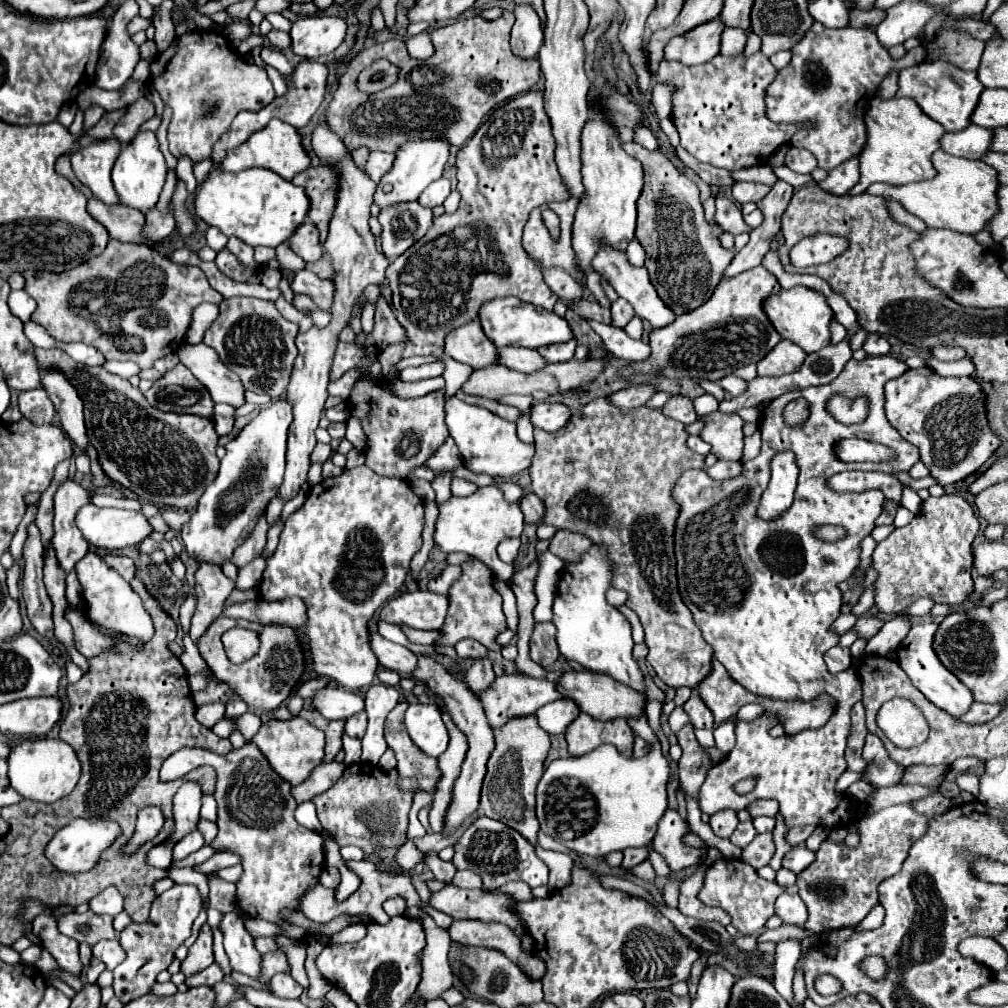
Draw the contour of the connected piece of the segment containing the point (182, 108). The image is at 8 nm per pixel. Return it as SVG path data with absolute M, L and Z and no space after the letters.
M195 30L193 34L185 34L181 38L175 38L169 50L161 52L155 62L151 64L151 84L159 92L159 96L165 100L165 104L171 106L173 118L169 124L169 150L173 156L189 156L193 162L201 158L209 158L209 150L213 142L229 128L229 122L237 116L241 110L261 110L275 98L273 84L267 76L267 72L255 64L249 64L243 56L239 56L225 34L221 32L207 32L207 30Z

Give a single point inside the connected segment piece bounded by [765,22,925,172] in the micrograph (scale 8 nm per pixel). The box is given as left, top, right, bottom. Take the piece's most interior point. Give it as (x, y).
(830, 72)

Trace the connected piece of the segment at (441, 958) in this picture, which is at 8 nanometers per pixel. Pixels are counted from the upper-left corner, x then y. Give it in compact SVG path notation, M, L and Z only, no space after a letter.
M419 906L407 908L405 914L419 920L419 924L425 926L427 946L423 950L423 962L421 962L423 964L423 974L421 974L423 978L421 978L415 994L425 994L427 1000L433 1000L453 984L453 974L451 974L449 962L447 962L451 938Z

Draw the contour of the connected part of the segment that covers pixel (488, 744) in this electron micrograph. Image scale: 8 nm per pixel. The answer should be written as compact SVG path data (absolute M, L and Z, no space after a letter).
M419 656L417 674L413 674L413 676L415 676L415 680L425 682L433 692L441 694L441 698L445 698L445 704L449 706L451 720L465 734L467 744L469 744L465 762L461 766L461 774L459 774L457 782L455 782L455 788L453 788L453 806L449 806L449 814L445 816L445 830L443 832L453 832L479 806L479 794L481 794L481 784L483 784L485 772L487 772L487 760L489 760L489 756L491 756L491 752L495 748L493 730L487 724L485 712L481 710L481 700L475 696L475 692L469 690L469 686L465 682L461 682L453 674L449 674L443 664L433 660L431 656Z

